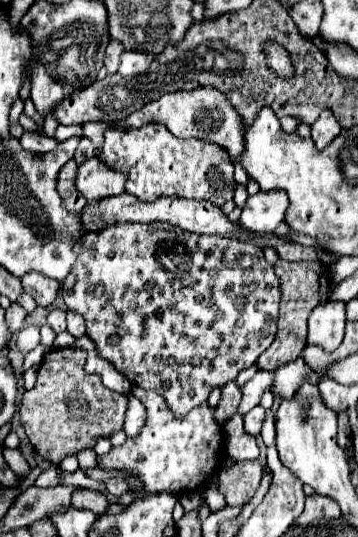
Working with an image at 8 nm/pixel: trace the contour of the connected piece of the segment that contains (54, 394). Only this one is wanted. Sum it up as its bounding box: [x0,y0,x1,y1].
[20,350,128,464]

